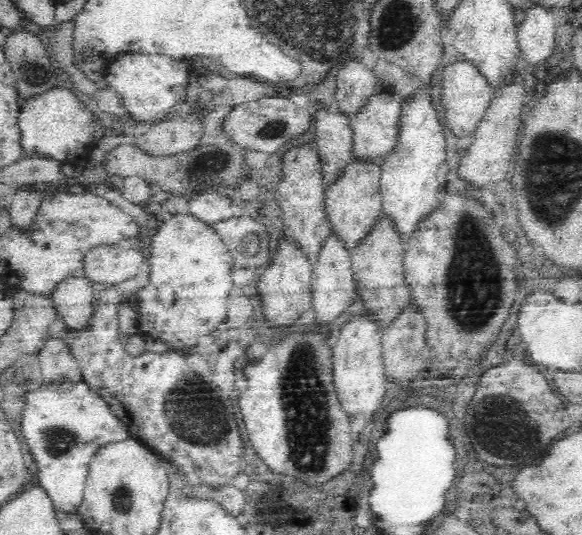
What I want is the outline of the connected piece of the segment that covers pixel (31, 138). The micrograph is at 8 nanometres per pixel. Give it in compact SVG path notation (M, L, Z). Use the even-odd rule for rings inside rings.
M58 85L50 91L34 95L32 99L26 99L19 111L20 147L27 154L38 153L62 164L73 162L84 166L94 144L106 137L106 127L94 120L95 111L89 110L86 104L78 100L70 85Z

